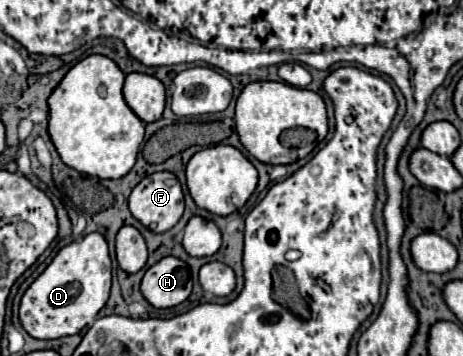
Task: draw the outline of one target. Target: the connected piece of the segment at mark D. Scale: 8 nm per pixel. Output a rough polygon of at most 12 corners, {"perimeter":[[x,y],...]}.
{"perimeter":[[107,241],[59,249],[19,305],[35,339],[75,335],[111,289]]}

